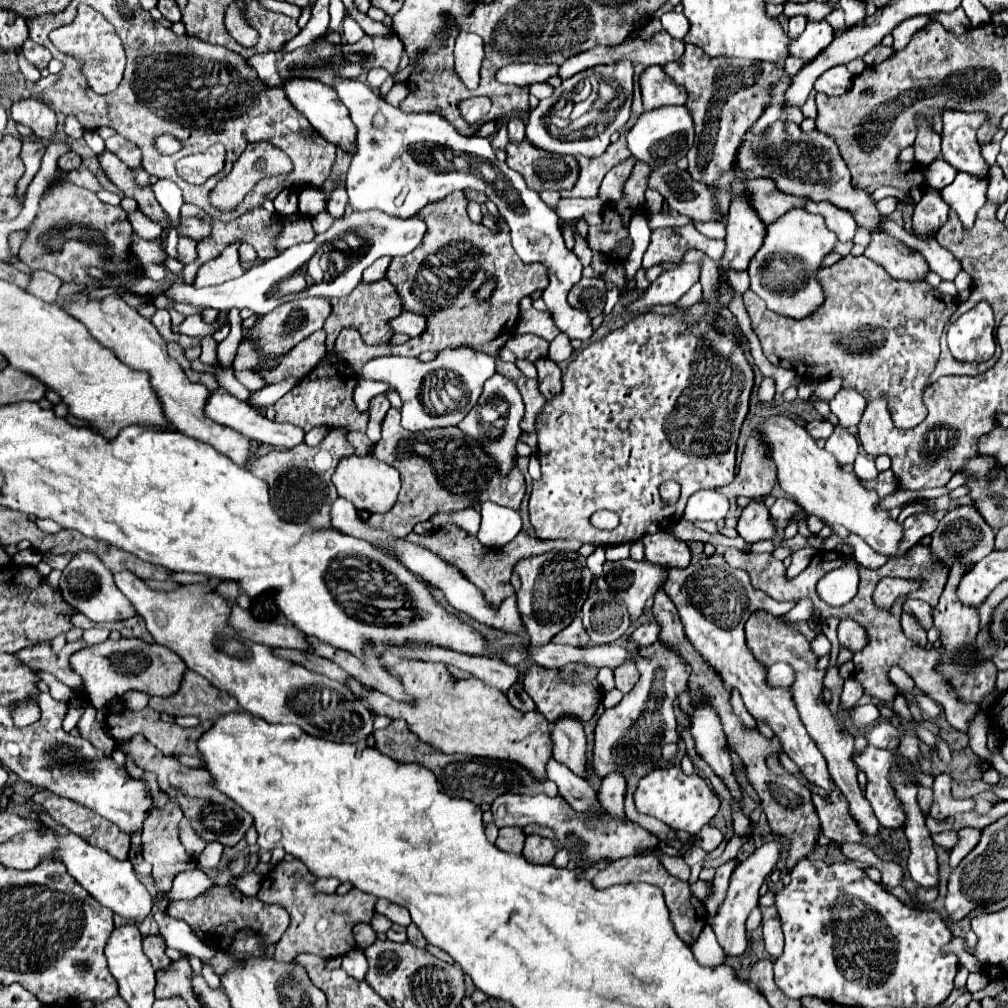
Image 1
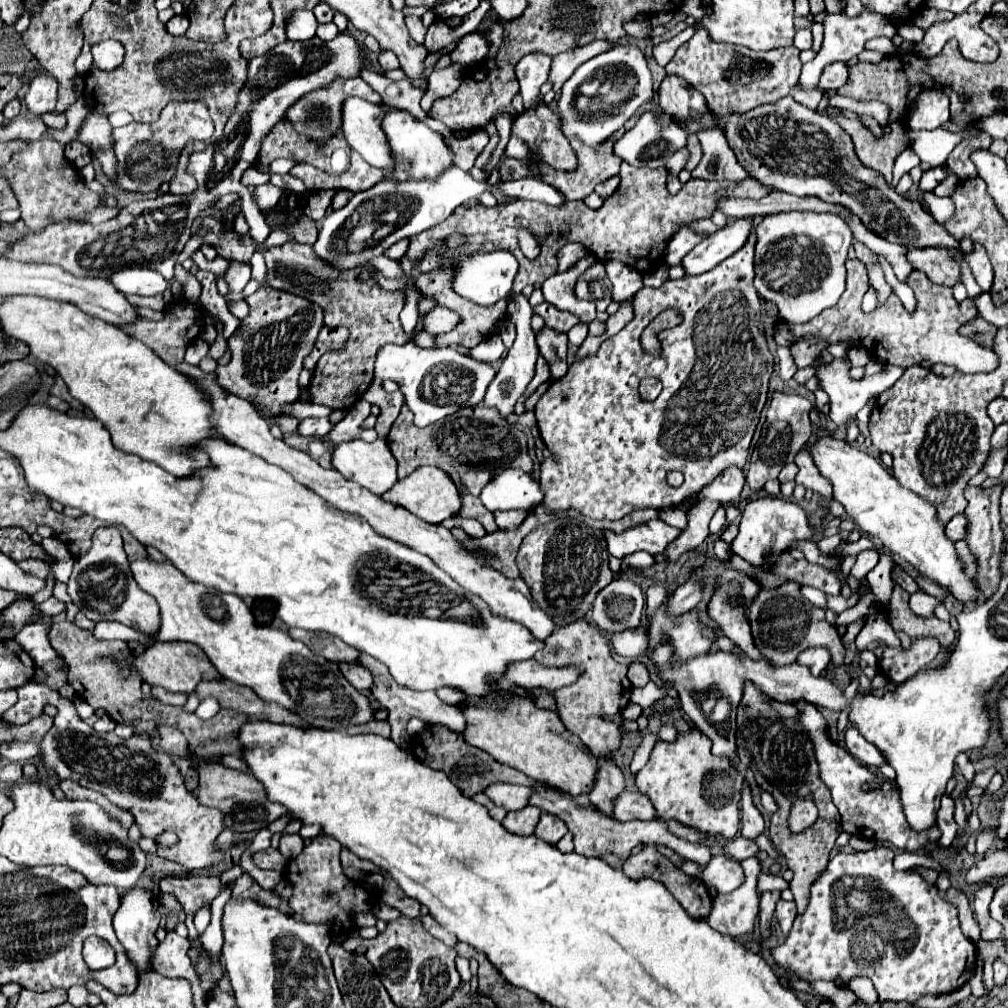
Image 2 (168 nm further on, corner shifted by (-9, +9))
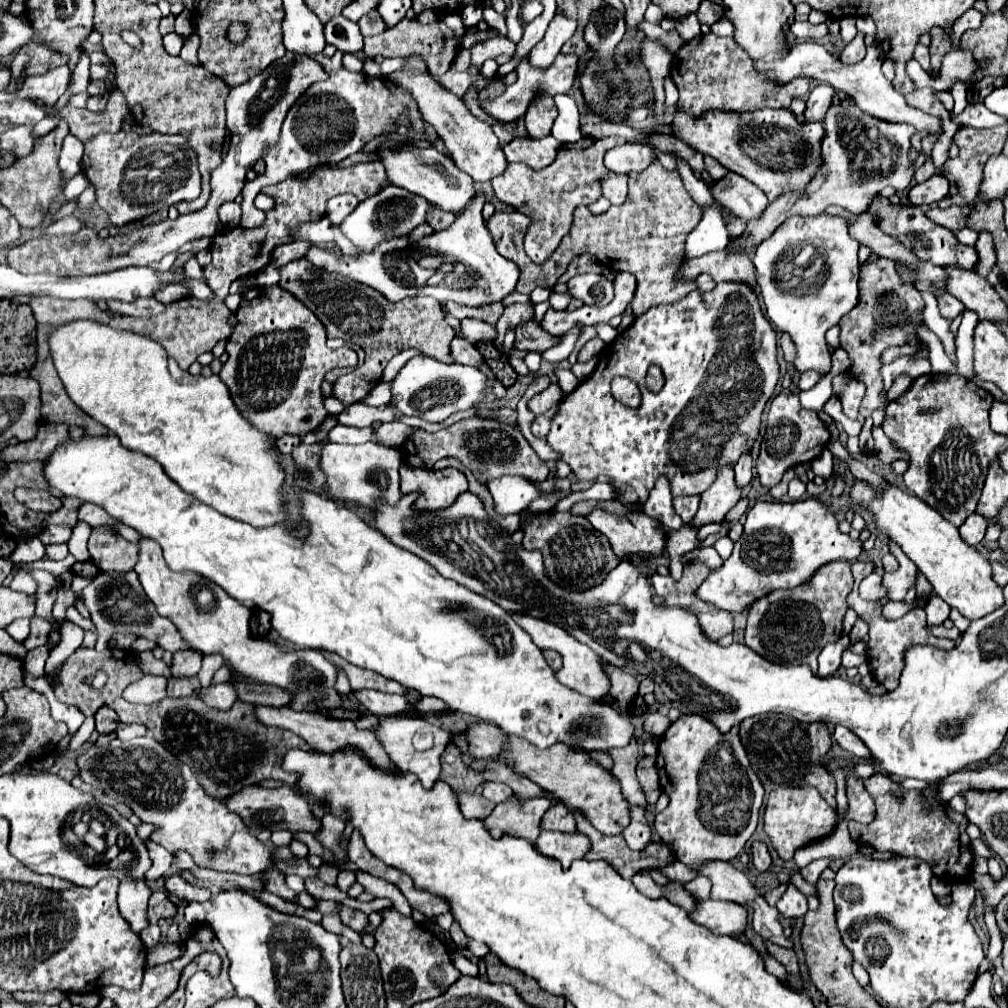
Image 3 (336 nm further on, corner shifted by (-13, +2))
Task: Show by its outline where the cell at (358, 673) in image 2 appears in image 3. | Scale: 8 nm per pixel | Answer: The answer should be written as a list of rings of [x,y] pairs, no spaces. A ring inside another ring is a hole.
[[[358,689],[352,693],[376,717],[388,717],[388,715],[396,715],[396,713],[412,709],[410,703],[402,695],[384,693],[378,689]]]

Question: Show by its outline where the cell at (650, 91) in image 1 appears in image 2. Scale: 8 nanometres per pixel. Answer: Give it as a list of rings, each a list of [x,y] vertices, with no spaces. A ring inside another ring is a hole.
[[[666,76],[664,82],[660,84],[660,92],[658,92],[658,104],[662,108],[664,114],[668,114],[674,122],[678,122],[680,126],[686,126],[686,130],[690,134],[696,134],[700,130],[708,130],[708,128],[720,128],[726,134],[728,146],[734,150],[738,164],[758,182],[770,186],[772,190],[778,192],[788,192],[788,194],[796,194],[796,196],[818,196],[826,202],[836,202],[846,206],[854,216],[860,218],[860,222],[870,230],[876,232],[878,236],[886,238],[888,242],[906,246],[906,248],[960,248],[960,242],[956,238],[952,238],[946,228],[942,224],[938,224],[924,208],[918,200],[908,200],[900,194],[896,194],[886,180],[882,178],[882,174],[874,172],[868,166],[862,166],[862,162],[858,160],[856,152],[854,152],[854,144],[852,138],[848,136],[846,130],[842,130],[832,118],[828,118],[826,114],[814,112],[798,102],[794,102],[792,96],[786,96],[774,104],[766,104],[766,106],[758,106],[754,110],[748,110],[746,114],[726,114],[726,118],[716,120],[708,106],[706,100],[702,98],[702,94],[698,94],[698,90],[690,88],[686,80],[678,78],[678,76]]]

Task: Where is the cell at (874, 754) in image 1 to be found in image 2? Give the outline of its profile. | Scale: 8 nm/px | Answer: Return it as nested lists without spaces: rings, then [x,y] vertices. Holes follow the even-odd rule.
[[[848,728],[848,730],[846,730],[844,742],[846,742],[848,752],[850,752],[858,762],[862,762],[862,764],[866,764],[866,766],[876,766],[876,764],[886,762],[884,756],[880,754],[880,750],[876,750],[874,744],[866,742],[866,738],[862,738],[862,736],[858,734],[858,730],[854,730],[854,728]]]

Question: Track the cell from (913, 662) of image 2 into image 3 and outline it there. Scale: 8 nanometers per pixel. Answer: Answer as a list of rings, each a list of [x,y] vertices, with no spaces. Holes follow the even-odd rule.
[[[876,601],[874,603],[876,603],[876,607],[880,607],[878,617],[876,617],[874,611],[872,611],[868,617],[863,617],[869,625],[868,633],[870,633],[870,643],[868,643],[868,665],[870,665],[872,675],[878,679],[878,683],[884,685],[888,691],[894,691],[894,689],[896,689],[898,679],[900,679],[900,673],[902,673],[902,669],[904,669],[904,655],[906,655],[906,651],[908,651],[912,645],[932,645],[932,647],[938,647],[938,649],[944,649],[944,651],[948,651],[948,649],[954,647],[954,641],[950,641],[950,639],[940,639],[940,637],[934,637],[934,635],[928,633],[928,629],[926,629],[928,623],[926,623],[926,613],[924,613],[924,609],[912,609],[912,611],[906,613],[902,619],[898,619],[898,621],[888,621],[884,619],[882,615],[883,605],[878,605]]]

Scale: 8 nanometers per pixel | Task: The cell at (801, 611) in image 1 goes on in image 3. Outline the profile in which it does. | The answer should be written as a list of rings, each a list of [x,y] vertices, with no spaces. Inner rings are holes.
[[[876,571],[870,573],[862,583],[860,583],[860,597],[866,601],[876,601],[886,597],[886,591],[880,587],[880,579],[882,575],[878,575]]]

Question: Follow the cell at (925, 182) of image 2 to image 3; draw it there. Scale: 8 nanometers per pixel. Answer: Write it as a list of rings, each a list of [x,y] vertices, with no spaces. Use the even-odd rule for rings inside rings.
[[[932,175],[928,181],[918,183],[910,189],[908,199],[912,205],[932,205],[948,195],[948,181],[944,175]]]

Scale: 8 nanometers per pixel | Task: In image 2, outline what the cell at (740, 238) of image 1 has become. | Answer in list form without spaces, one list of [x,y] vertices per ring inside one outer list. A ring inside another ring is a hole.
[[[750,234],[746,246],[742,250],[738,250],[734,256],[726,258],[722,264],[718,264],[716,268],[712,268],[710,272],[702,274],[702,276],[694,276],[694,278],[682,278],[682,280],[666,280],[660,288],[642,288],[638,290],[638,294],[632,298],[632,304],[636,308],[634,318],[614,336],[610,336],[608,340],[602,342],[600,350],[596,356],[590,356],[582,362],[574,362],[568,368],[568,374],[564,378],[558,378],[550,384],[550,388],[542,394],[542,398],[536,404],[536,420],[538,420],[538,430],[540,436],[544,440],[544,444],[548,446],[548,450],[554,454],[554,458],[550,458],[548,462],[542,462],[542,490],[544,490],[544,506],[550,512],[560,512],[560,510],[568,510],[574,508],[584,516],[596,518],[596,520],[618,520],[626,514],[630,514],[632,510],[640,510],[640,508],[664,508],[664,506],[680,506],[682,502],[686,502],[686,498],[690,494],[698,494],[698,490],[702,490],[702,486],[708,486],[718,474],[722,474],[722,470],[726,470],[728,466],[744,466],[746,458],[748,458],[748,450],[750,450],[750,440],[754,436],[754,428],[758,424],[760,412],[766,404],[766,394],[768,394],[768,380],[770,374],[774,370],[774,356],[768,350],[766,344],[766,336],[764,336],[764,322],[762,322],[762,298],[758,296],[758,292],[752,286],[754,280],[754,234]],[[666,308],[678,308],[682,310],[682,324],[676,328],[668,328],[658,332],[658,342],[662,346],[662,352],[658,356],[648,354],[642,346],[640,346],[640,334],[644,332],[644,328]],[[702,324],[702,334],[696,330],[696,326]],[[646,376],[654,376],[658,380],[664,382],[664,390],[662,394],[654,400],[654,402],[646,402],[640,398],[638,394],[638,382]],[[670,470],[680,470],[684,474],[684,484],[680,488],[674,488],[668,484],[666,474]]]

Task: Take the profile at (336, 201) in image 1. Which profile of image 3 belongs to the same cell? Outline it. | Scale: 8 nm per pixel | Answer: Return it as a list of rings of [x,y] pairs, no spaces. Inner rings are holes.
[[[338,195],[334,199],[328,201],[328,209],[326,209],[326,217],[334,223],[340,225],[340,221],[352,213],[352,209],[358,205],[358,199],[354,195]]]

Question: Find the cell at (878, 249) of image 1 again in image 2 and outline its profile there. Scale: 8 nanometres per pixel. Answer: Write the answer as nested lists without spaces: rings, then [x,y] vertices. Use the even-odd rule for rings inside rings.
[[[922,248],[922,250],[910,250],[908,260],[916,270],[926,272],[926,276],[940,284],[940,286],[954,286],[962,282],[960,276],[960,264],[952,258],[950,250],[946,248]]]

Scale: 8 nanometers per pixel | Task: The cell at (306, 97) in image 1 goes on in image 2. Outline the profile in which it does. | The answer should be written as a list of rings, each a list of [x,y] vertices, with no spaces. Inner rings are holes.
[[[348,98],[342,106],[342,130],[348,146],[380,170],[394,166],[394,154],[382,134],[382,110],[362,98]]]

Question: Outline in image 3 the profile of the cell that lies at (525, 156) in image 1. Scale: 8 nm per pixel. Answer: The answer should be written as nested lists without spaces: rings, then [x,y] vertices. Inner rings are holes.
[[[538,97],[530,109],[526,111],[524,123],[526,123],[526,131],[530,139],[542,139],[546,135],[550,135],[550,129],[554,125],[558,111],[556,105],[552,101],[552,97]]]

